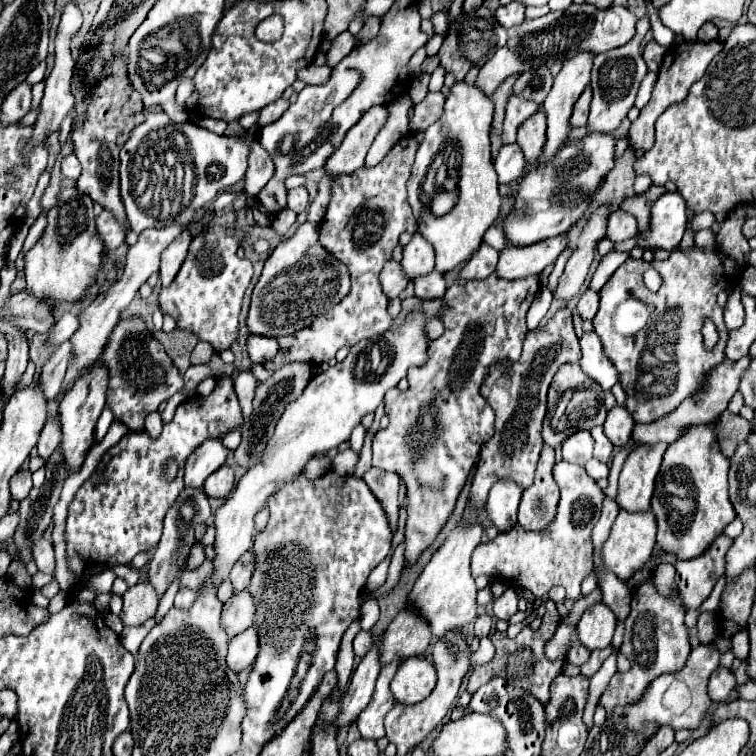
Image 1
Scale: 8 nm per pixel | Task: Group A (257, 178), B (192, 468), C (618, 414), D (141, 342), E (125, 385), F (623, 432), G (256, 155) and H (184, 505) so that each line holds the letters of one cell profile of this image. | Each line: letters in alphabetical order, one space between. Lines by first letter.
A G
B
C F
D E
H

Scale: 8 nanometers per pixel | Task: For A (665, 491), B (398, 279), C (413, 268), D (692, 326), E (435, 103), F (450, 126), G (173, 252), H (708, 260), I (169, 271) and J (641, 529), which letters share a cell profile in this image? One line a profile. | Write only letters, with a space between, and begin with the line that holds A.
A
B
C
D H
E
F
G I
J

